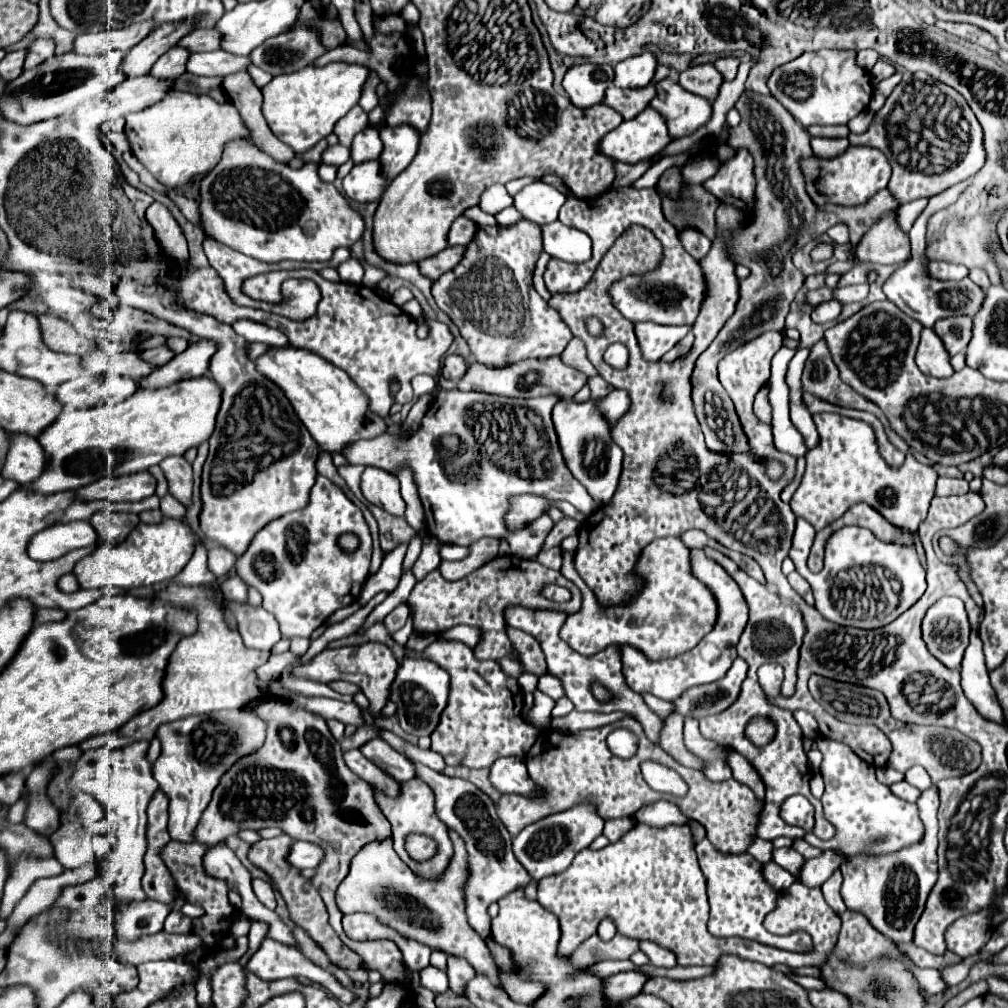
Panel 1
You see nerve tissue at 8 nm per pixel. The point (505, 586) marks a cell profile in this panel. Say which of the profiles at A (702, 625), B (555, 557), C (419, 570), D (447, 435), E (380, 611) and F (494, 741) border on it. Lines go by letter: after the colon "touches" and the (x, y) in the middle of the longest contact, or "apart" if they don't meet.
A: touches (577, 587)
B: touches (546, 567)
C: touches (427, 574)
D: touches (520, 557)
E: touches (411, 591)
F: touches (483, 659)

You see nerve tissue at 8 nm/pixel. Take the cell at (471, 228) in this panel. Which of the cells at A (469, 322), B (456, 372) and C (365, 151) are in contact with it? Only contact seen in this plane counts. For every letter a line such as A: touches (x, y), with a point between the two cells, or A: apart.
A: touches (474, 236)
B: apart
C: apart

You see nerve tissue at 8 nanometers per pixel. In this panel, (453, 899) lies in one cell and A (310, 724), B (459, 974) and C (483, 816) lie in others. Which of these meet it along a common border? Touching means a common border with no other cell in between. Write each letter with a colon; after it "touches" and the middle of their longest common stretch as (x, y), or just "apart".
A: touches (349, 870)
B: touches (465, 959)
C: touches (467, 882)

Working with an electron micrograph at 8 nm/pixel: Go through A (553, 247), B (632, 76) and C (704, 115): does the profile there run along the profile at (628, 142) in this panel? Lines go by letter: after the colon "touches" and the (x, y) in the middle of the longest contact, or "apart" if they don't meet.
A: apart
B: apart
C: touches (665, 119)

